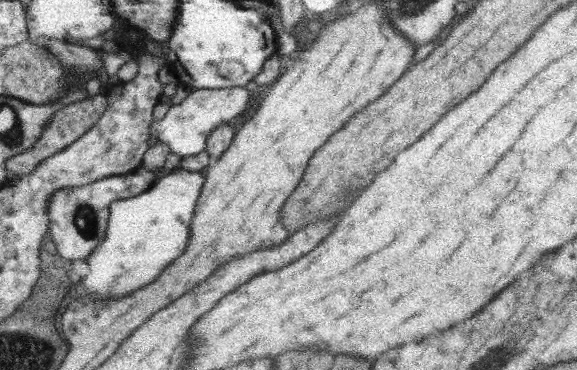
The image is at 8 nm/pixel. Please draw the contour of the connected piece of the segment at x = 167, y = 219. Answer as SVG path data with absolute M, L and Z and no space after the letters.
M178 167L172 173L156 180L147 191L134 197L113 201L109 207L108 229L104 240L100 241L100 245L96 246L96 250L86 259L90 272L78 283L82 285L84 293L94 301L122 299L124 295L130 295L132 291L152 283L160 275L160 271L168 267L168 263L180 257L184 253L184 247L188 247L190 223L194 217L196 201L201 195L204 180L199 172L186 171Z

